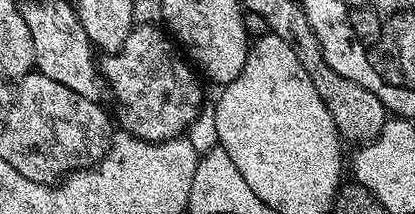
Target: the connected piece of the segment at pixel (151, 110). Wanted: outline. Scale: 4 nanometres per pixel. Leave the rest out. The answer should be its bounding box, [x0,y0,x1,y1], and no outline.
[103,25,207,141]

